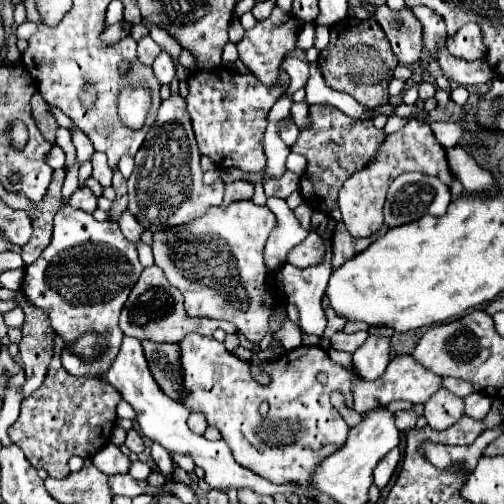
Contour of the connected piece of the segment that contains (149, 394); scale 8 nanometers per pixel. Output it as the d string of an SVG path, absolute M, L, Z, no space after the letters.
M124 337L120 353L118 353L116 361L112 363L112 367L108 369L106 379L110 381L110 385L114 385L118 389L122 399L128 401L134 407L136 421L138 421L142 433L148 439L160 443L170 453L190 455L196 461L196 465L204 469L204 473L206 473L204 481L210 487L224 489L224 491L230 489L230 487L234 487L234 489L250 487L254 493L260 493L260 495L274 495L274 493L282 493L282 495L294 493L296 495L298 493L298 489L294 485L274 485L268 479L256 475L254 471L238 465L238 461L234 461L234 457L230 453L230 447L224 441L208 441L206 437L200 437L200 435L192 433L186 425L186 419L192 411L186 409L184 405L176 403L176 401L170 401L170 397L166 397L162 393L162 389L156 385L156 381L150 375L150 369L148 369L148 363L146 363L140 341L136 341L134 337Z

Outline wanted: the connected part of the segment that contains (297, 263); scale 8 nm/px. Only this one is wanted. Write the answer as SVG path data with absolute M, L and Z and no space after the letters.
M310 231L310 235L306 237L304 243L290 249L288 263L298 269L304 269L310 265L318 265L318 261L322 261L324 255L326 255L326 245L324 245L322 237L314 231Z

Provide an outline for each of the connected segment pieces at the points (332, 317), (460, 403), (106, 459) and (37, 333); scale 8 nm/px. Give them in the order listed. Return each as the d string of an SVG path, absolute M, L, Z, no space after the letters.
M324 295L324 299L322 299L322 307L324 307L324 313L326 313L326 321L328 321L328 325L326 325L326 329L324 329L324 337L330 339L332 333L340 331L340 329L348 323L348 319L342 317L342 315L338 315L338 313L330 307L330 301L328 301L326 295Z
M440 389L430 401L424 405L424 417L432 429L448 429L464 415L464 399L450 393L448 389Z
M108 443L94 455L94 465L106 473L106 475L116 475L116 473L128 473L130 471L130 457L124 455L114 443Z
M16 291L16 301L24 311L24 339L20 341L20 359L24 363L26 373L26 383L22 389L28 397L30 393L34 393L34 389L38 389L44 383L46 369L54 355L54 331L46 313L30 305L30 301L26 301L20 291Z

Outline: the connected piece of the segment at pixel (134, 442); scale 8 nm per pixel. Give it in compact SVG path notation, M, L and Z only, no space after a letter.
M134 429L128 431L128 437L126 437L126 447L132 451L132 453L142 453L144 451L144 439Z

